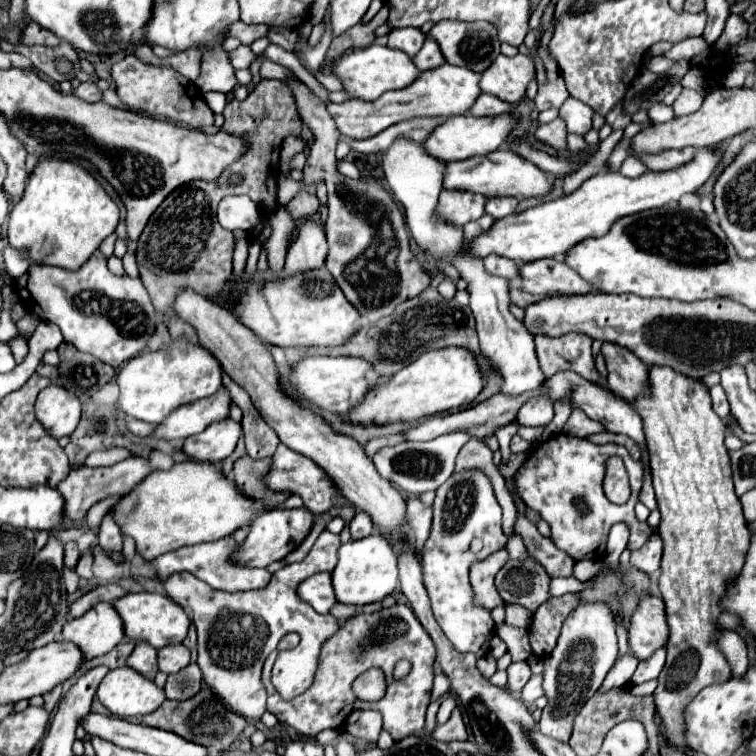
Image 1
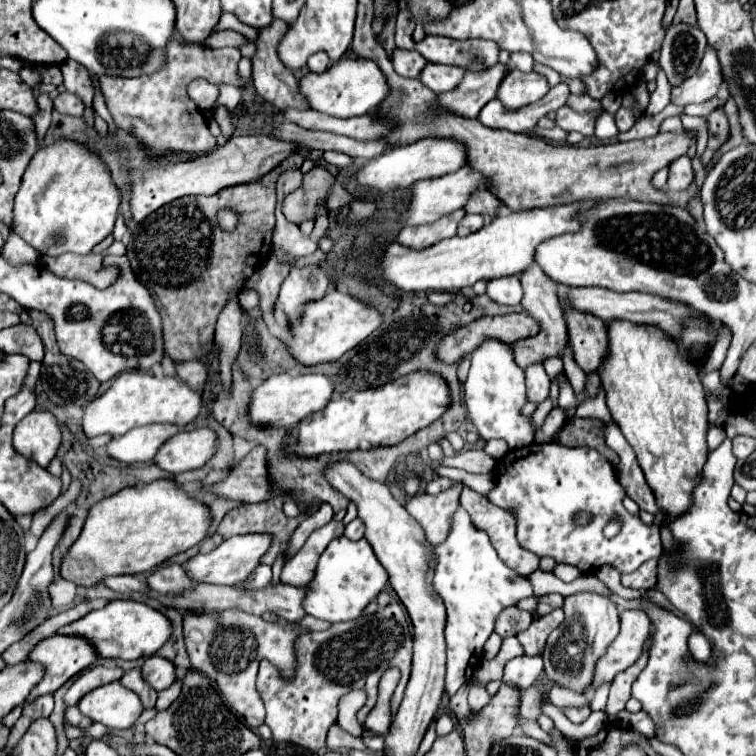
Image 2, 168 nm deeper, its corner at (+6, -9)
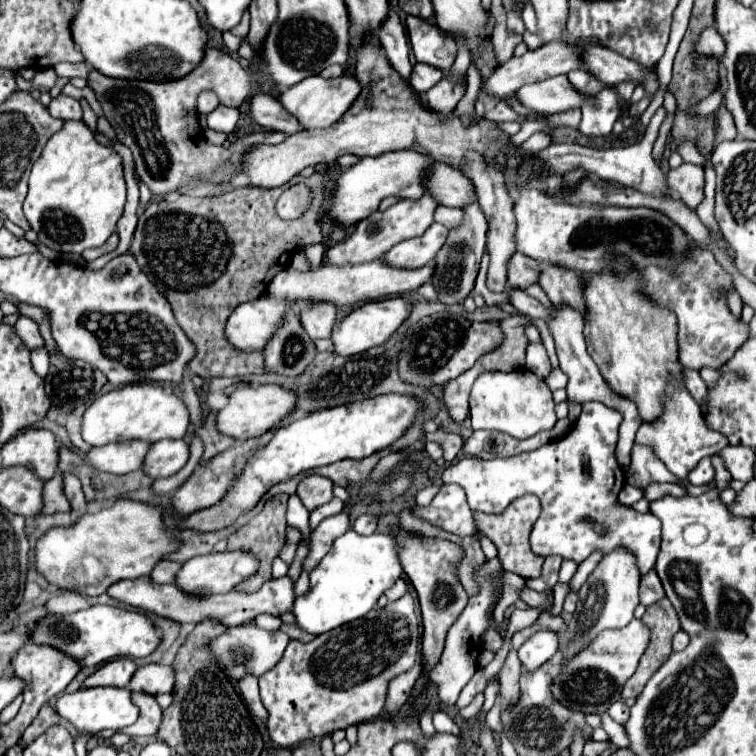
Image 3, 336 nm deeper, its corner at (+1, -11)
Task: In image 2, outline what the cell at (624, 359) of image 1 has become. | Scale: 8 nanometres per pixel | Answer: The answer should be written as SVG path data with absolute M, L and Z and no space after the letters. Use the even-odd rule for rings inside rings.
M565 305L565 317L577 365L585 373L597 373L601 363L605 361L605 355L609 353L607 325L601 319L573 311L567 305Z

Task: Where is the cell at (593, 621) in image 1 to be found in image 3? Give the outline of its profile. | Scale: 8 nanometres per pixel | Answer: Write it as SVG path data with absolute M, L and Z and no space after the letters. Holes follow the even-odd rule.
M618 547L616 551L610 551L598 567L592 571L588 581L580 587L580 601L574 611L574 615L568 621L568 633L560 637L560 649L564 651L566 659L574 657L578 651L582 651L586 645L590 645L592 639L604 629L622 629L632 621L634 609L640 605L638 589L640 589L640 571L636 571L636 559L632 557L632 551L626 547Z

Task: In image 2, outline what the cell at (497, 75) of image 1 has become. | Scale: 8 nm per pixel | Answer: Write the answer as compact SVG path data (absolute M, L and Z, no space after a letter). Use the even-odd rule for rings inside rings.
M509 69L497 87L497 99L507 105L507 109L519 109L539 101L547 91L549 85L543 75L535 71L521 73L519 69Z

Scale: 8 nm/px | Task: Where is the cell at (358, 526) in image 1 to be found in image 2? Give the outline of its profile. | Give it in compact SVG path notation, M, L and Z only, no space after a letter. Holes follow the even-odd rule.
M353 519L347 527L345 527L345 537L351 539L351 541L359 541L363 537L363 531L365 531L365 525L361 519Z

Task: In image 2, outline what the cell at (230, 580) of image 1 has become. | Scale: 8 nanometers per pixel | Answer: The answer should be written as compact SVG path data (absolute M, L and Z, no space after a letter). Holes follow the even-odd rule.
M259 565L253 579L247 583L241 583L239 589L247 589L247 591L259 591L263 587L267 587L271 581L271 565Z

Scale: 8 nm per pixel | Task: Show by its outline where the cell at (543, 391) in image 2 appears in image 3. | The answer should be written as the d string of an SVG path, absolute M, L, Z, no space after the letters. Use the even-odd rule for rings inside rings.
M532 343L526 349L526 369L530 369L532 373L536 373L540 379L546 379L550 373L550 359L548 353L544 349L542 343Z

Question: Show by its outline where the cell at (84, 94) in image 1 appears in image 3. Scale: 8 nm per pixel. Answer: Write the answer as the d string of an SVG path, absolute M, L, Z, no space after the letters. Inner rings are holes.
M58 95L50 101L48 111L52 117L58 117L62 121L66 119L82 119L82 109L80 103L74 97L66 97L66 95Z

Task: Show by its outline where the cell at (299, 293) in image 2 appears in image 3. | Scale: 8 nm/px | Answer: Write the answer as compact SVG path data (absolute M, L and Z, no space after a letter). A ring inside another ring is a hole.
M304 303L300 309L300 321L312 339L330 339L336 323L336 307L328 303Z

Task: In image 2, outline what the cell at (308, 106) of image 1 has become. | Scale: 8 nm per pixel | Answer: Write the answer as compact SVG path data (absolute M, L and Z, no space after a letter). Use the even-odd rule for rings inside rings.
M275 19L269 27L261 29L259 31L259 39L255 43L257 47L257 53L253 57L253 85L255 85L255 91L269 103L273 103L277 109L301 109L301 111L307 111L309 105L307 105L307 99L299 93L299 83L297 79L293 77L293 73L281 65L279 61L279 55L277 55L277 45L283 37L283 33L287 33L287 23L281 21L281 19Z

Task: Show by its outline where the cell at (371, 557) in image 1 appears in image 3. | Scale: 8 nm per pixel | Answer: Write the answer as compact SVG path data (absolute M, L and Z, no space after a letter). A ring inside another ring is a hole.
M348 529L312 569L308 593L296 599L292 607L296 627L310 635L322 635L334 627L364 617L376 605L378 597L402 577L402 573L398 541L392 535L356 535L356 531Z

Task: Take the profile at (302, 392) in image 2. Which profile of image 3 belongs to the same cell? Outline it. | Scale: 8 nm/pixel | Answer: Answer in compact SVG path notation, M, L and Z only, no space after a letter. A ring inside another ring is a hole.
M260 385L258 389L254 387L238 387L228 395L228 403L226 407L222 407L216 415L216 427L222 435L234 437L234 439L250 439L250 437L260 437L262 433L266 433L268 429L278 429L278 421L282 421L294 407L296 403L296 395L290 389L278 387L278 385Z

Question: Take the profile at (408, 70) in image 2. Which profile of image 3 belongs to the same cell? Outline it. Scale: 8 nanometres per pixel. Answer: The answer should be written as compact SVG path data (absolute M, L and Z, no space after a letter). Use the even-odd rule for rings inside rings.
M416 63L410 75L410 85L416 93L424 95L428 89L432 89L440 79L444 77L444 73L436 67L428 67L424 63Z

